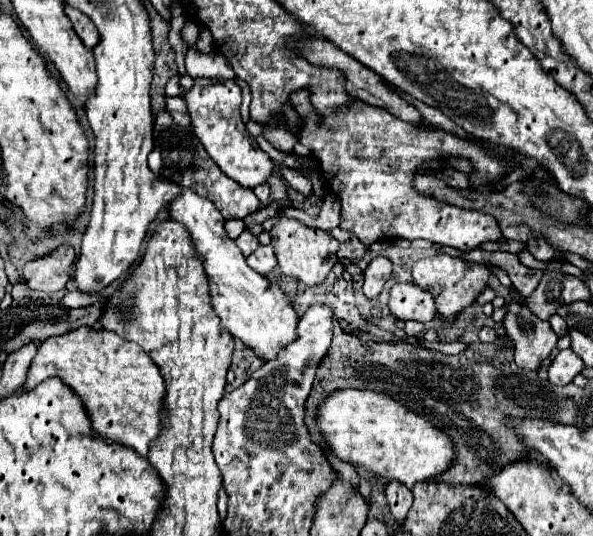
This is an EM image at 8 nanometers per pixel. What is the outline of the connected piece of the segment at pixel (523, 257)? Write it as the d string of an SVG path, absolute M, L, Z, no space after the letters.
M525 248L522 252L520 252L518 254L518 257L519 257L521 263L524 264L525 266L528 266L529 268L534 268L534 269L540 269L543 271L545 271L545 269L547 268L548 264L551 261L558 262L555 259L552 259L547 262L539 261L534 258L534 256L527 250L527 248Z

